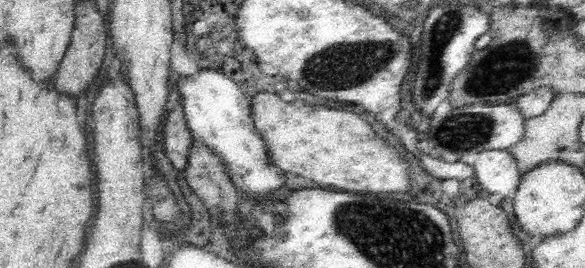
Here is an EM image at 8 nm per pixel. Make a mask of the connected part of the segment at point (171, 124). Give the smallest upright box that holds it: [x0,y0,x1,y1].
[163,101,195,171]

